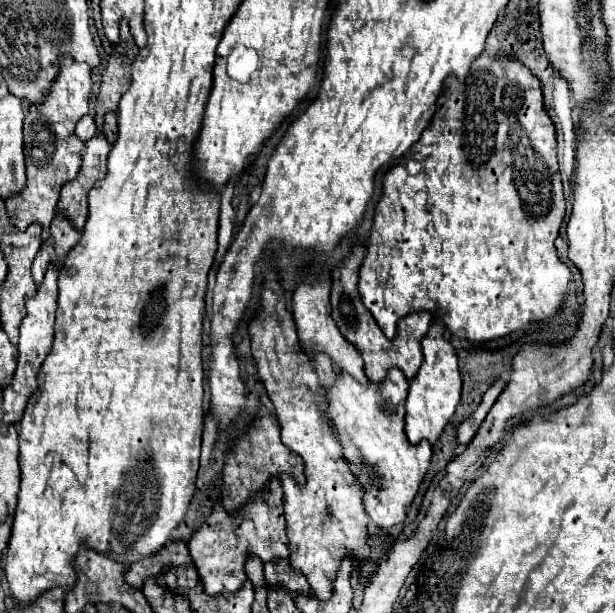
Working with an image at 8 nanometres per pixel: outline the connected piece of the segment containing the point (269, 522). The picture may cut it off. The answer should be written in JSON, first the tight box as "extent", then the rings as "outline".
{"extent":[189,478,289,594],"outline":[[[273,478],[261,494],[257,494],[251,504],[243,506],[233,516],[225,512],[221,504],[215,506],[213,514],[207,518],[193,538],[189,540],[189,552],[193,564],[201,576],[207,594],[233,594],[245,582],[245,562],[249,556],[257,556],[263,562],[287,560],[289,558],[289,538],[285,534],[285,514],[283,514],[283,488],[279,478]]]}

